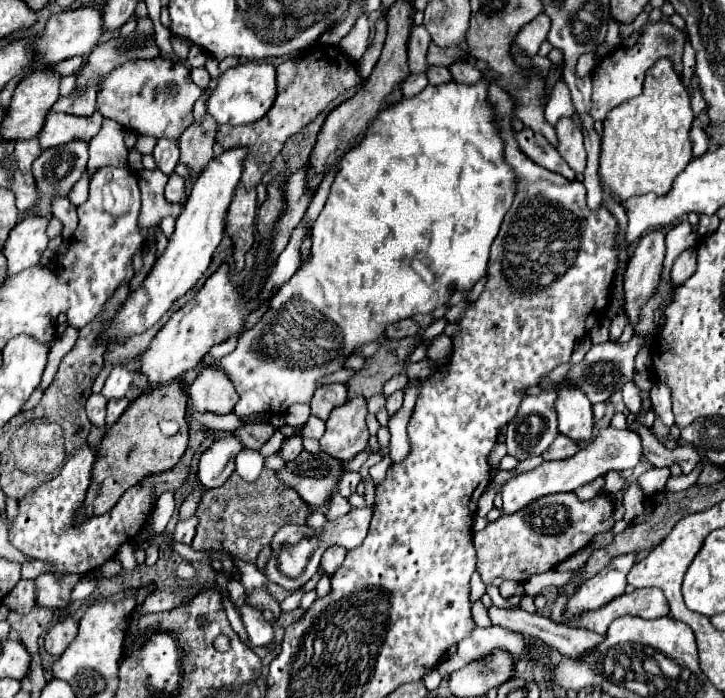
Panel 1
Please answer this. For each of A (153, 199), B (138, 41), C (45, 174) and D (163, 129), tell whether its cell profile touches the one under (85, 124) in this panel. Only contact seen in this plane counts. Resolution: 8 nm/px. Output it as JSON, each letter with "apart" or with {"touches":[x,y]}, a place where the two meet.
{"A":"apart","B":{"touches":[72,113]},"C":{"touches":[66,142]},"D":{"touches":[101,113]}}

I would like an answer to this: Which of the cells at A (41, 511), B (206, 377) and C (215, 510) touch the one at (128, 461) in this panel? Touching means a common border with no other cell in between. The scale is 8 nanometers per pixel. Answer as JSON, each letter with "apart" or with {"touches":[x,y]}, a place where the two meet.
{"A":{"touches":[114,504]},"B":{"touches":[188,398]},"C":"apart"}

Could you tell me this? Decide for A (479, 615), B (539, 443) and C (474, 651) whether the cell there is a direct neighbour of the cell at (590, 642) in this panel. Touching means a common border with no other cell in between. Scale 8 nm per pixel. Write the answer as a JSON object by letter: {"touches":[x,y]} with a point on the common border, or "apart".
{"A":{"touches":[489,617]},"B":"apart","C":{"touches":[509,629]}}

